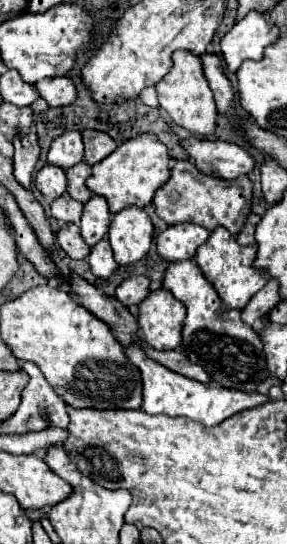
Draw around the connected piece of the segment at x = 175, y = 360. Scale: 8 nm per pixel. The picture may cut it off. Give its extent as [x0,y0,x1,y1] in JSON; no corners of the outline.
[141,340,211,384]

